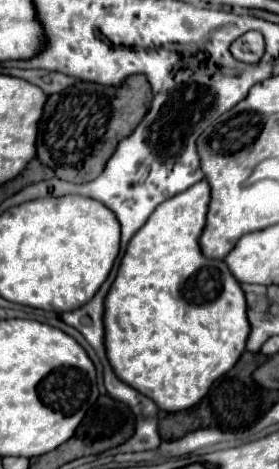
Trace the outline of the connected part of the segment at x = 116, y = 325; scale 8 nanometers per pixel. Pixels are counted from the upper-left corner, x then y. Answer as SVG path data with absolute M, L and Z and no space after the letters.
M199 181L159 205L147 219L147 225L131 237L105 299L105 351L115 375L135 391L153 399L163 411L183 411L199 403L213 381L227 373L241 357L249 335L247 305L239 283L223 261L207 259L199 249L207 205L207 181Z

